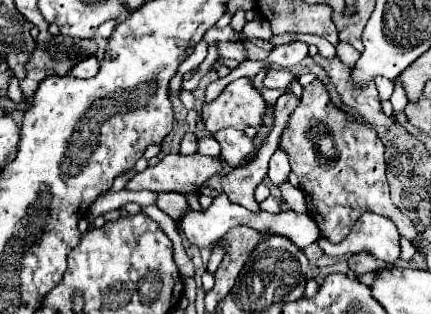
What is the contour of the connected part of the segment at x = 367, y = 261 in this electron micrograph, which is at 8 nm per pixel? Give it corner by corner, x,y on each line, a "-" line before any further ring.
371,253
351,255
347,263
349,263
351,273
355,273
355,275
359,275
359,273
369,273
369,271
379,271
379,269
385,269
385,267
387,267
385,261
375,259

